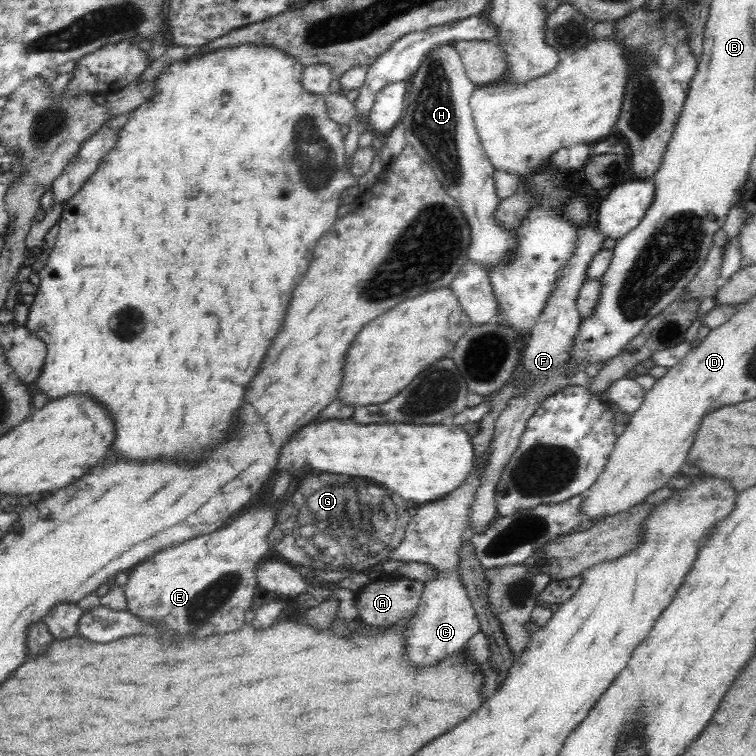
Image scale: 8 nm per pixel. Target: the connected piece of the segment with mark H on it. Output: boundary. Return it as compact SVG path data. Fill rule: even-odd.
M451 43L428 52L412 80L406 98L406 113L400 120L406 127L407 144L412 145L424 162L432 167L440 184L458 202L471 230L468 258L488 269L498 260L508 258L508 254L512 256L510 252L516 248L516 239L492 219L492 212L499 201L492 179L494 167L479 139L468 104L472 90L478 86L466 77L460 55Z

